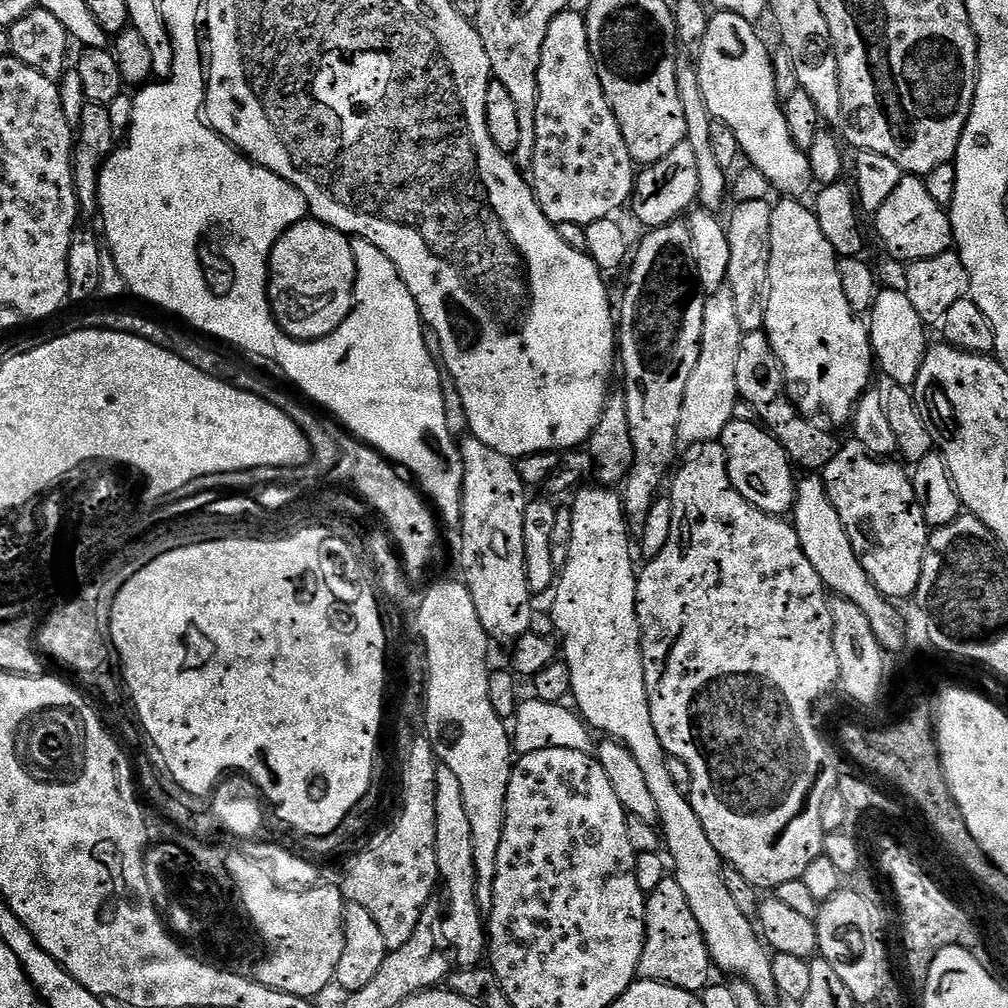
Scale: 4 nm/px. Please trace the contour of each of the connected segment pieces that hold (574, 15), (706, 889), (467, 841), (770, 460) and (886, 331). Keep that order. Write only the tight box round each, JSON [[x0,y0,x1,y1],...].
[[530,10,634,226],[550,486,776,998],[434,766,488,968],[719,418,798,517],[866,287,930,389]]

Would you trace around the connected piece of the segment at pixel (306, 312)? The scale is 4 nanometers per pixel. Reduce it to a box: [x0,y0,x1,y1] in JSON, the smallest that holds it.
[268,218,356,342]

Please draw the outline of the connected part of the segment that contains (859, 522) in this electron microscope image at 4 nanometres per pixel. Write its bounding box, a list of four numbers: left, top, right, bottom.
[822,442,930,602]

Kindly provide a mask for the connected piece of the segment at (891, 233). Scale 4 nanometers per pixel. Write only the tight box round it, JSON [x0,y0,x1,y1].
[874,174,953,262]

